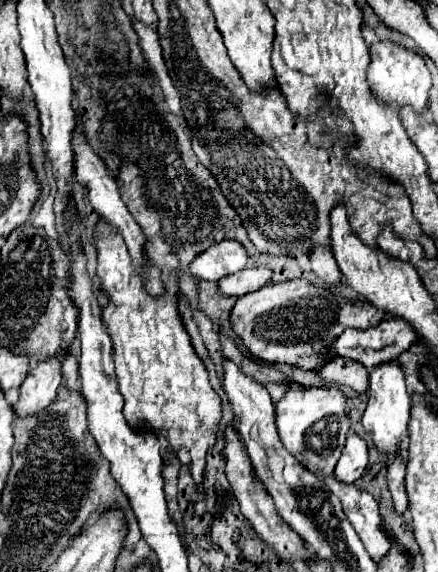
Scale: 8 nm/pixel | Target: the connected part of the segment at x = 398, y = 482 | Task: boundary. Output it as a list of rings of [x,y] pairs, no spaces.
[[[402,454],[394,456],[392,464],[388,466],[388,488],[396,506],[396,512],[404,516],[404,510],[408,508],[408,496],[404,490],[404,476],[406,476],[406,460]]]

